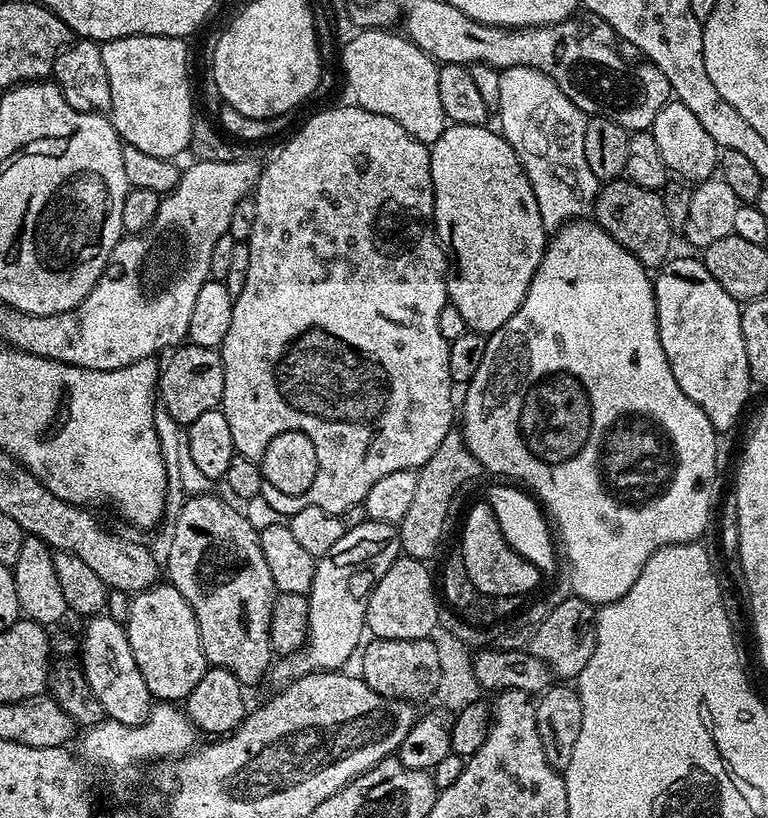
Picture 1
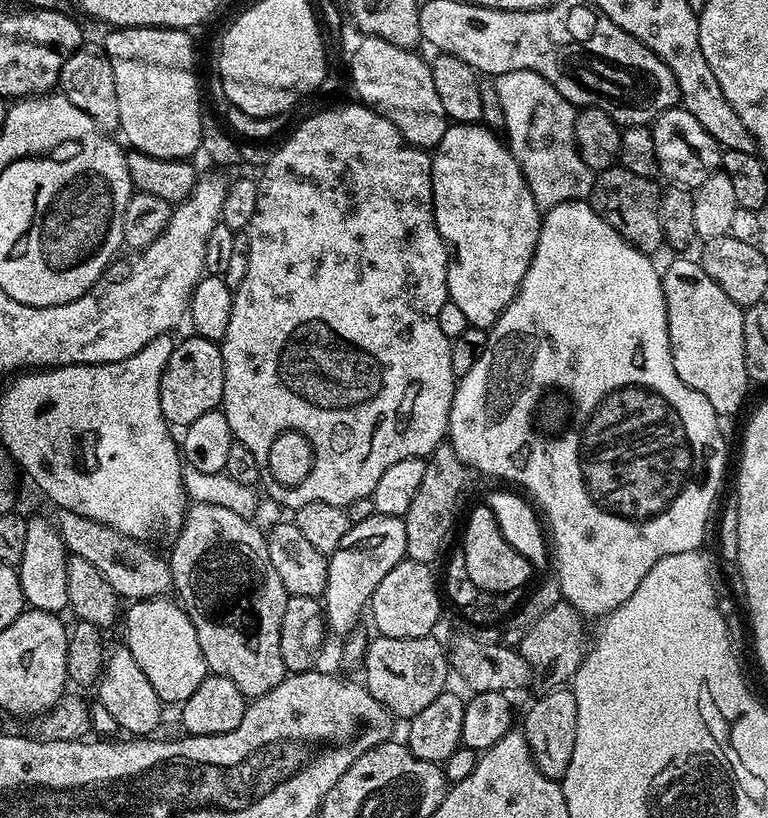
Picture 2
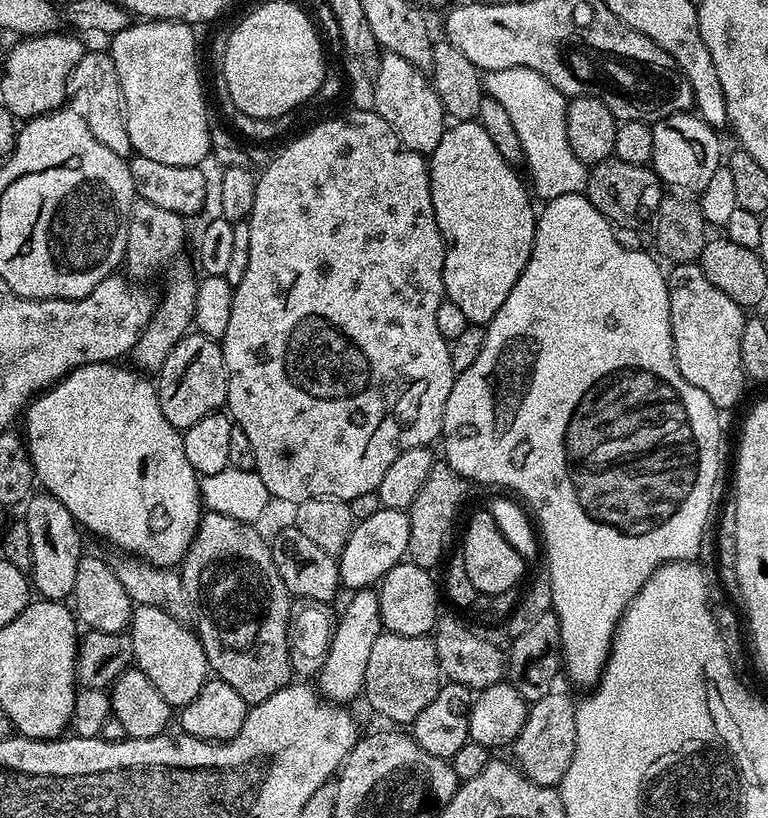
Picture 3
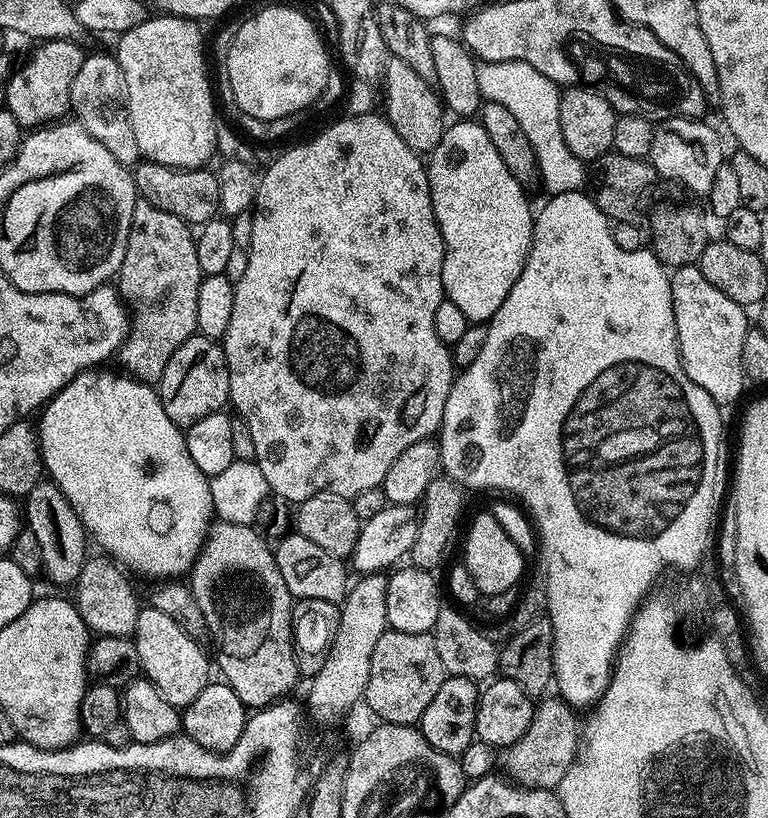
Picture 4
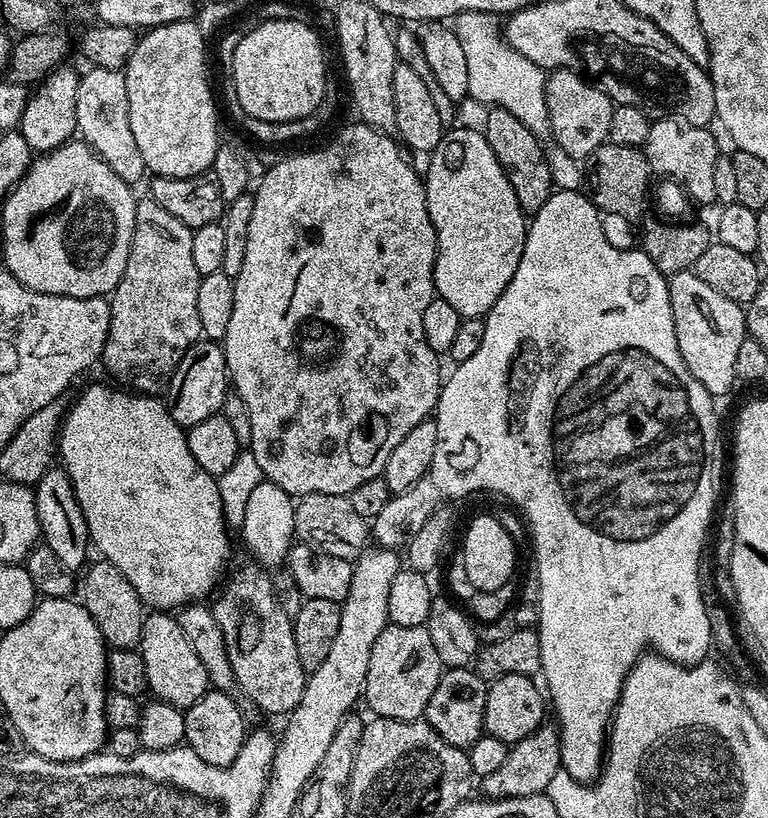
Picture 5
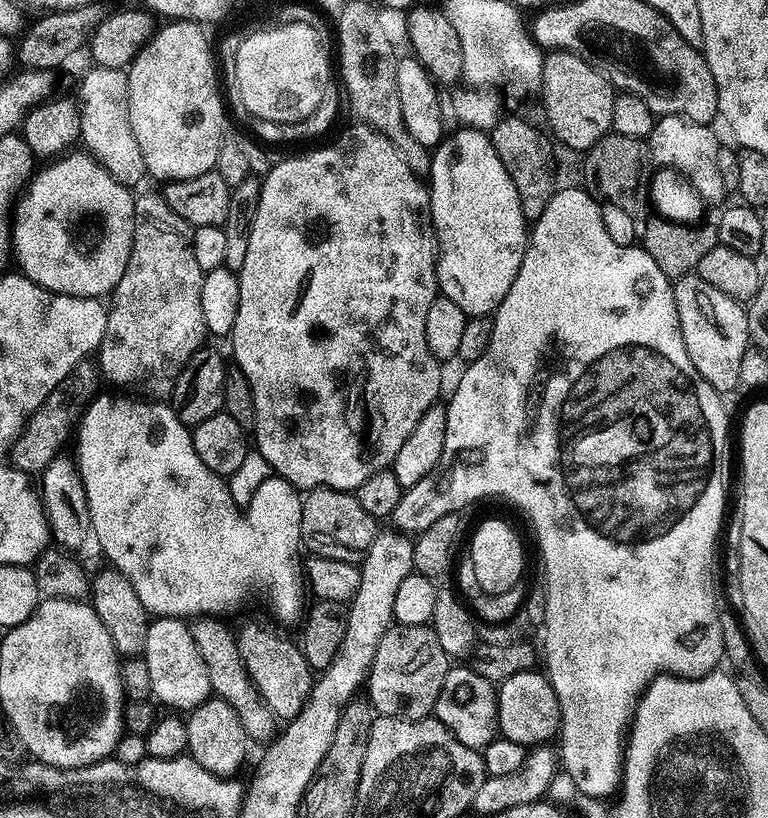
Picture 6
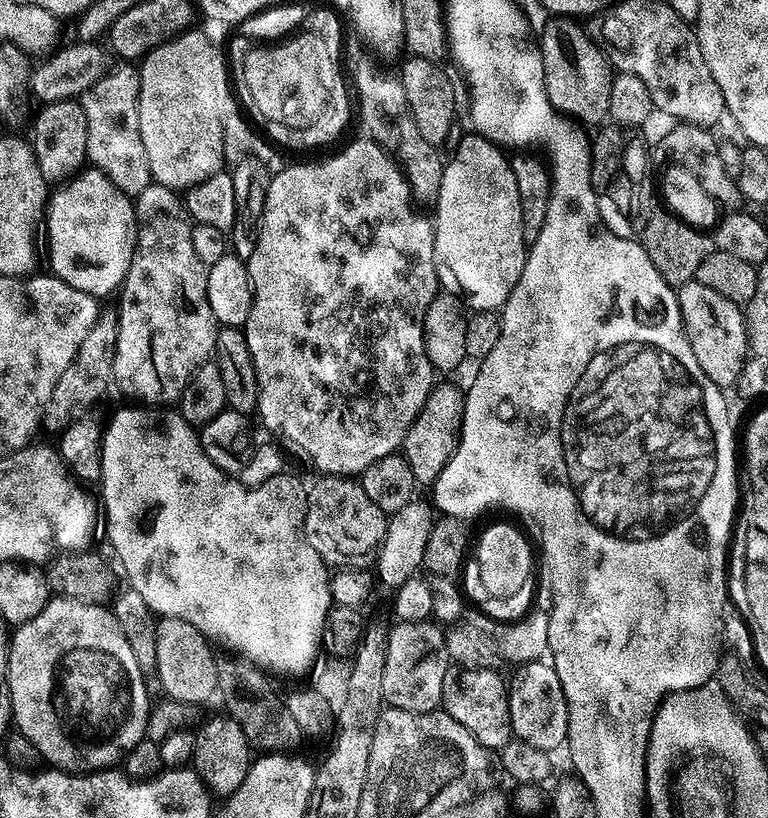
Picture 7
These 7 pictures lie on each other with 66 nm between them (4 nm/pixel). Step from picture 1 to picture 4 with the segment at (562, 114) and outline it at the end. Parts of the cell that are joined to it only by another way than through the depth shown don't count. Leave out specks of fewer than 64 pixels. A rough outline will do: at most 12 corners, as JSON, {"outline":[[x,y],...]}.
{"outline":[[525,60],[477,63],[478,90],[522,126],[548,194],[578,192],[561,89]]}

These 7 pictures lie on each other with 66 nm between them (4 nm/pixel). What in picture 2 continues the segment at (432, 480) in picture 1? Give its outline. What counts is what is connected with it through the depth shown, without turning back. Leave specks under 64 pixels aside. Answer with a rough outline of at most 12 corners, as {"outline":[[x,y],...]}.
{"outline":[[451,443],[426,474],[402,518],[406,556],[440,556],[470,469]]}

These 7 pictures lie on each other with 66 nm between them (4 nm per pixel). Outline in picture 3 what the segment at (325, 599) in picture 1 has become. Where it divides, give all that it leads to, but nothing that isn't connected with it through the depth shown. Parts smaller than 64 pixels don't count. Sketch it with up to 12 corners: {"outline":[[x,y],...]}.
{"outline":[[380,507],[338,553],[345,589],[372,588],[405,559],[407,511]]}

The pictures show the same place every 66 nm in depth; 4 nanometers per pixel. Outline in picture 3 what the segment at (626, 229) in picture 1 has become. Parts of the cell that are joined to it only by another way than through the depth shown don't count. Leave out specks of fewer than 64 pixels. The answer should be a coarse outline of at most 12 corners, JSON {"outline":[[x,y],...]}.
{"outline":[[647,164],[591,165],[588,201],[617,229],[656,215],[662,182]]}

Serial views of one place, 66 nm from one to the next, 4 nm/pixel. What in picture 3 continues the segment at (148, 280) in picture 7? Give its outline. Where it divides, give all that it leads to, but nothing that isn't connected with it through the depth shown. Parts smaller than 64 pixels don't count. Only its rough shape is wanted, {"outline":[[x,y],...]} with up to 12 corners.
{"outline":[[132,201],[122,261],[133,281],[168,272],[130,353],[148,374],[194,324],[185,217]]}

